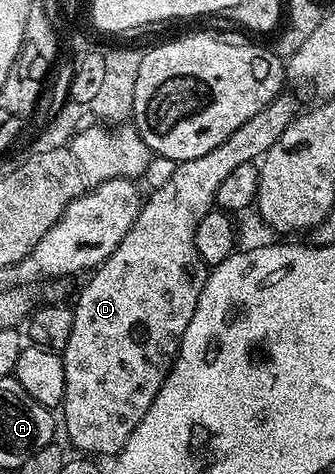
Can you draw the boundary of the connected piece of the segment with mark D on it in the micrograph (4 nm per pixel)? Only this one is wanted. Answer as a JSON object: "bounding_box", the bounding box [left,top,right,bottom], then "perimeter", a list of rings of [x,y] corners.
{"bounding_box":[61,92,299,456],"perimeter":[[[282,92],[259,108],[243,128],[235,128],[223,144],[211,148],[211,152],[195,160],[176,163],[172,167],[173,175],[154,192],[144,199],[135,224],[123,236],[119,248],[88,275],[89,283],[81,290],[73,306],[71,340],[67,340],[61,354],[65,369],[65,434],[74,446],[74,451],[85,456],[97,454],[116,454],[125,447],[131,432],[147,416],[151,400],[159,392],[163,380],[169,375],[173,359],[181,349],[181,337],[195,316],[195,304],[199,304],[199,292],[203,284],[207,267],[195,248],[195,228],[209,210],[214,209],[219,184],[224,178],[239,168],[239,164],[256,163],[287,132],[299,113],[297,98],[288,92]]]}

